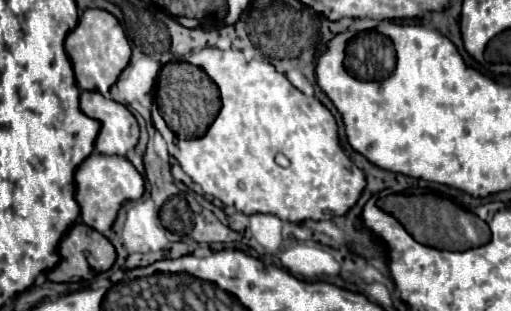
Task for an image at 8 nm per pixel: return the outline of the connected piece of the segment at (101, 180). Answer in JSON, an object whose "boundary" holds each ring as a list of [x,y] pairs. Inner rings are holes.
{"boundary":[[[91,152],[75,174],[75,186],[77,186],[77,202],[81,206],[81,218],[87,226],[95,228],[101,234],[107,234],[117,218],[119,208],[127,200],[139,200],[145,192],[145,180],[135,170],[135,166],[123,158],[123,156],[105,156],[99,152]]]}

